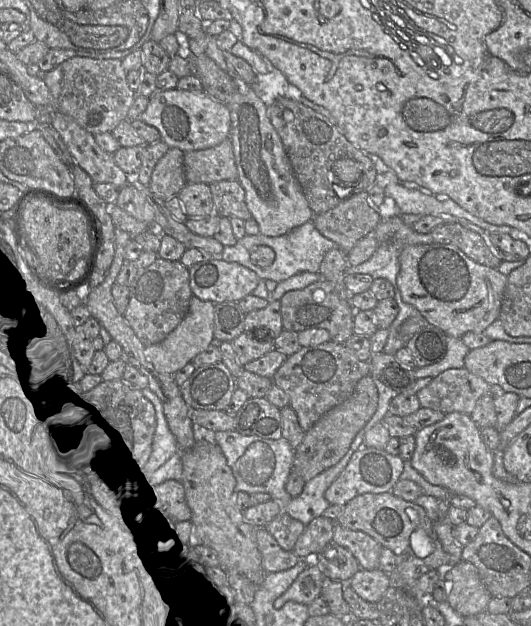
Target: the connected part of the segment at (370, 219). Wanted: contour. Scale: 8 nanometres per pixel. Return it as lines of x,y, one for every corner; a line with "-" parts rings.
367,192
356,194
313,218
317,230
346,253
374,231
381,220
380,214
369,204

